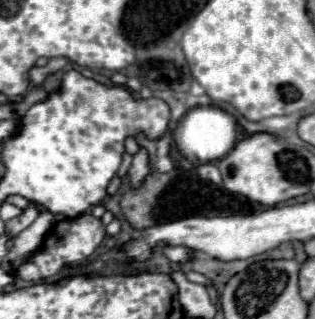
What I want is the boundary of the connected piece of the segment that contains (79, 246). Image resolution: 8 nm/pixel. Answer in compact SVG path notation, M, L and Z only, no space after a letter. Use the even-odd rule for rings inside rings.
M81 215L81 217L75 217L75 219L65 219L65 221L59 221L47 235L45 235L45 241L43 241L43 247L33 253L19 269L17 269L17 275L25 281L33 281L33 283L39 283L47 277L53 277L63 265L69 265L69 263L77 263L77 261L83 261L85 257L89 257L97 247L99 243L103 241L105 237L105 227L101 223L101 219L93 217L93 215Z

